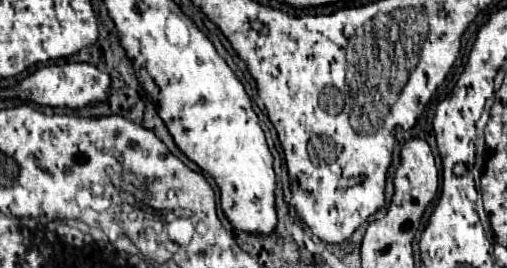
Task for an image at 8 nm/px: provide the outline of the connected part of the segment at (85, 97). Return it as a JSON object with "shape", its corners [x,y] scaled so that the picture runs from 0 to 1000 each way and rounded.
{"shape":[[[130,231],[122,243],[99,235],[73,254],[69,272],[45,295],[45,369],[65,377],[73,392],[164,407],[179,384],[211,377],[215,325],[219,325],[219,280],[195,265],[191,250],[179,250],[164,231]]]}

